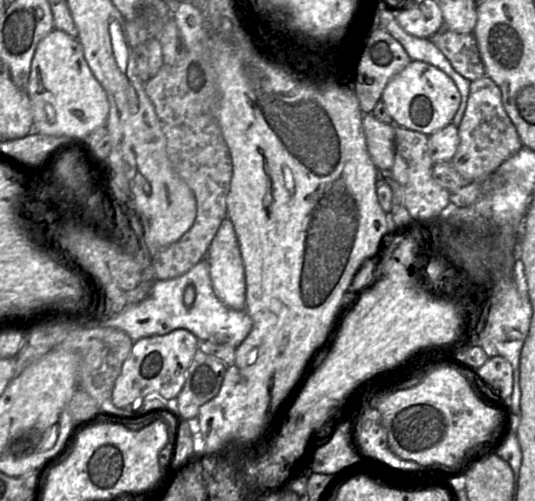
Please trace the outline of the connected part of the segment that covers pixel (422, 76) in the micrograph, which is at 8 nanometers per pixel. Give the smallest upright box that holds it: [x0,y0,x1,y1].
[381,60,461,136]

